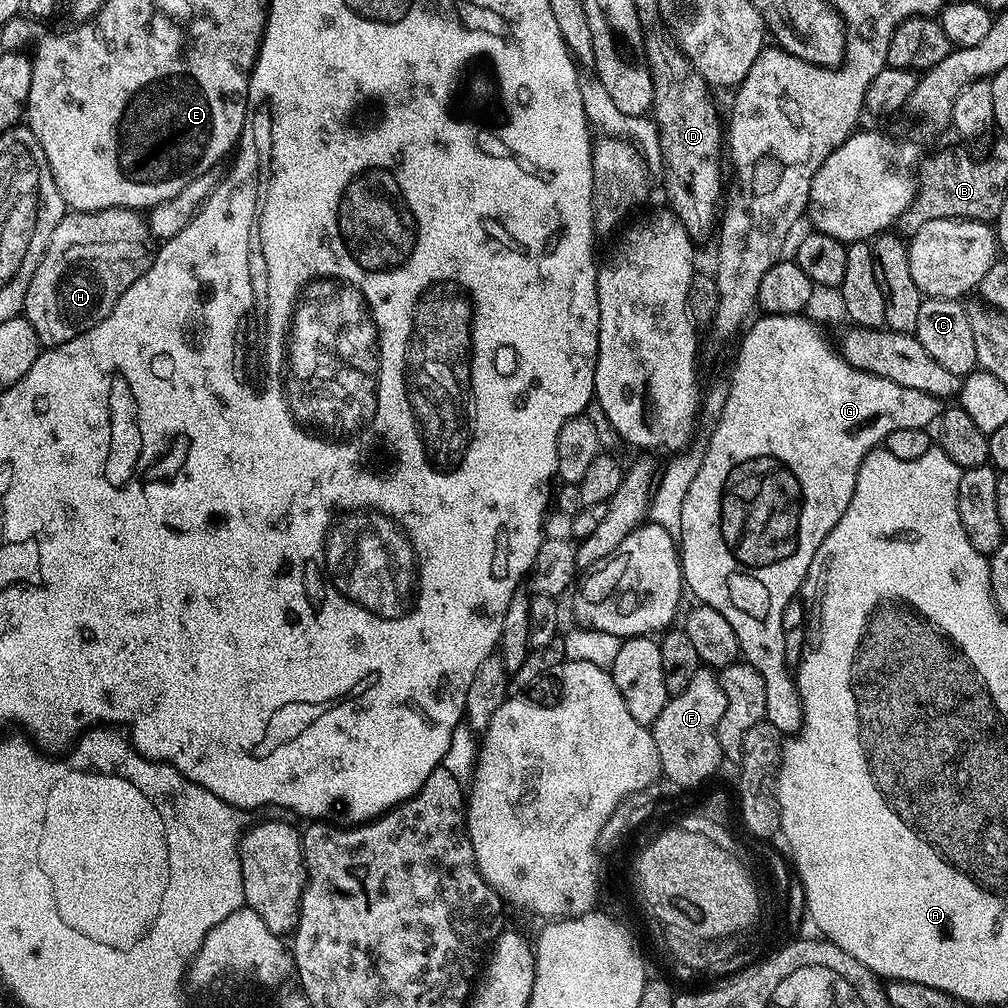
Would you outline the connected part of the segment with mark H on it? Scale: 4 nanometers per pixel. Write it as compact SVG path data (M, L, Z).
M107 208L101 212L69 211L58 222L58 226L54 230L54 234L50 238L50 242L34 270L34 278L30 278L30 286L26 290L22 315L30 322L30 326L34 326L41 345L55 346L62 342L70 342L70 338L78 338L78 334L90 330L90 326L98 326L98 322L102 322L102 318L106 318L110 314L110 310L114 310L118 298L122 298L122 294L126 294L126 290L130 286L134 286L134 282L138 282L138 278L142 278L146 274L146 270L152 267L152 258L157 251L158 248L154 243L154 235L149 227L149 221L139 211L131 208Z

